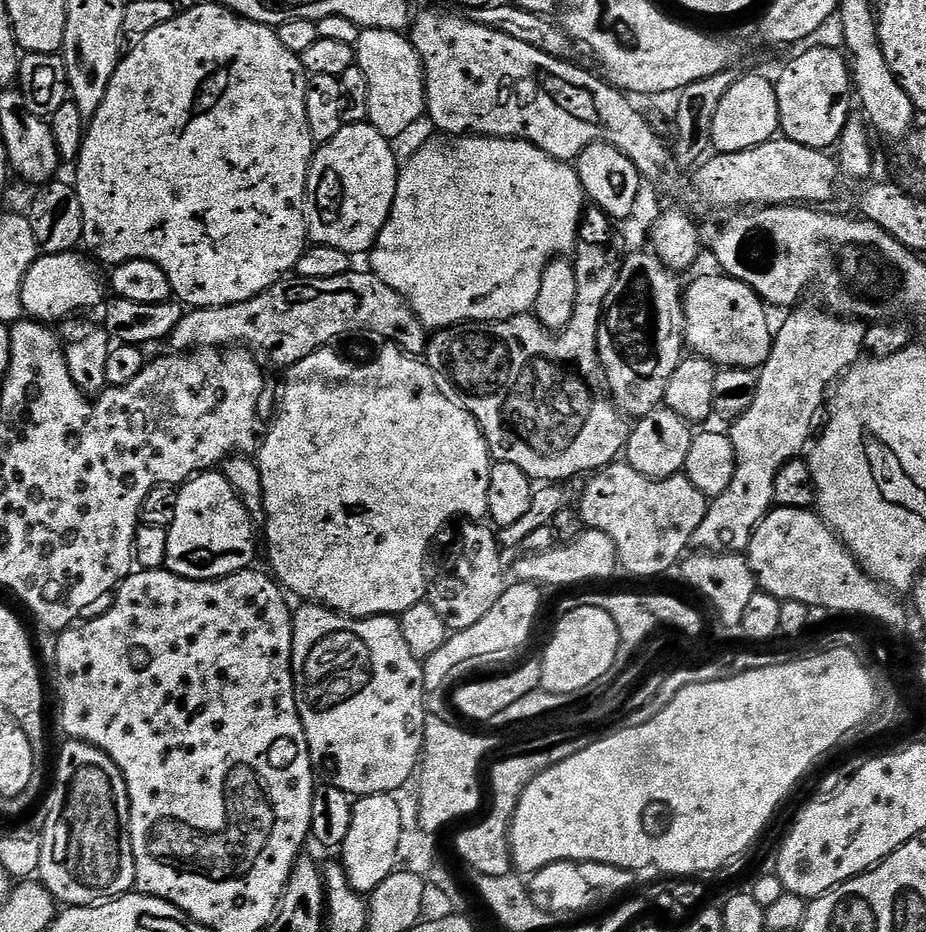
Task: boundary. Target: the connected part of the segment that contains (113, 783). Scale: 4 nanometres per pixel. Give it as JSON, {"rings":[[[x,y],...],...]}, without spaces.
{"rings":[[[68,740],[65,748],[60,752],[60,761],[55,761],[56,785],[47,793],[48,813],[44,816],[44,832],[42,831],[42,862],[38,873],[39,883],[48,889],[48,893],[55,896],[57,901],[64,906],[91,906],[106,900],[115,900],[116,897],[131,893],[136,887],[136,863],[132,853],[132,839],[130,838],[130,802],[128,801],[128,787],[124,775],[115,762],[106,755],[101,748],[88,744],[84,740]]]}

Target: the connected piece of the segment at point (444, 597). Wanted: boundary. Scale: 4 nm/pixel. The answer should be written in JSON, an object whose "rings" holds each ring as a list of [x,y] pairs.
{"rings":[[[468,522],[463,526],[465,528],[456,536],[452,568],[442,569],[440,576],[427,577],[427,603],[432,604],[438,614],[442,614],[442,622],[446,622],[449,633],[470,630],[470,626],[479,622],[490,611],[490,606],[498,602],[506,587],[506,580],[500,577],[502,549],[497,533],[484,522]]]}

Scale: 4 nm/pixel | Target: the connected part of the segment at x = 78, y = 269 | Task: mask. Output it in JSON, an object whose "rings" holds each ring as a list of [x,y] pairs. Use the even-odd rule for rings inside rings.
{"rings":[[[63,252],[56,255],[39,255],[23,279],[20,297],[25,313],[44,324],[52,324],[78,310],[99,307],[106,298],[106,280],[102,278],[101,267],[85,253]],[[105,292],[105,296],[104,296]],[[56,320],[55,322],[52,322]]]}

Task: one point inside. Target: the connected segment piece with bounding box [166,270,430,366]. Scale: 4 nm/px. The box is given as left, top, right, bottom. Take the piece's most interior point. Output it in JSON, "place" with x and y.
{"place":[297,316]}

